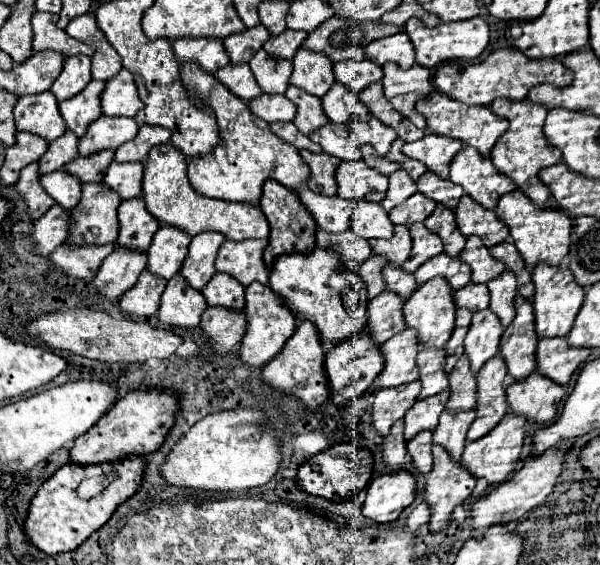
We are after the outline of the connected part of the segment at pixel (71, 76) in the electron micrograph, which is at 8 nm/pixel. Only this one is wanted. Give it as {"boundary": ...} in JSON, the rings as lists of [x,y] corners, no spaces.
{"boundary":[[[70,56],[66,58],[64,68],[50,90],[58,100],[68,100],[82,92],[90,80],[90,56]]]}

